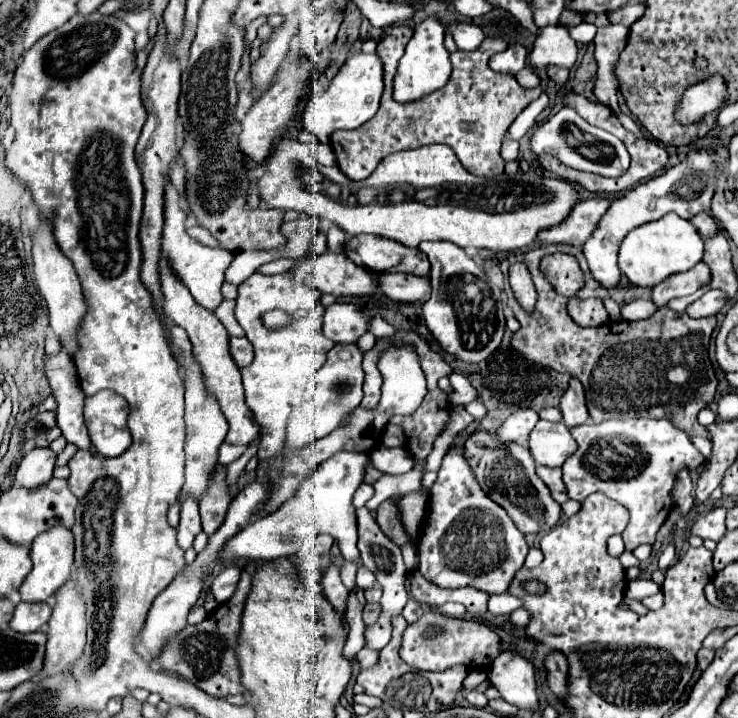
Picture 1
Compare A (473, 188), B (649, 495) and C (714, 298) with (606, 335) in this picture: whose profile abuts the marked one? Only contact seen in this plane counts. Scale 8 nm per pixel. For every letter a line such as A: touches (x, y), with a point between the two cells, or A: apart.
A: touches (520, 249)
B: touches (643, 417)
C: touches (699, 317)

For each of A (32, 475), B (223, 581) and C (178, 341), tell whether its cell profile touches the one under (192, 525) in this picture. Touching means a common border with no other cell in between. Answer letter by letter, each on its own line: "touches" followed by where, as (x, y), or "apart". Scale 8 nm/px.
A: apart
B: apart
C: touches (191, 498)

